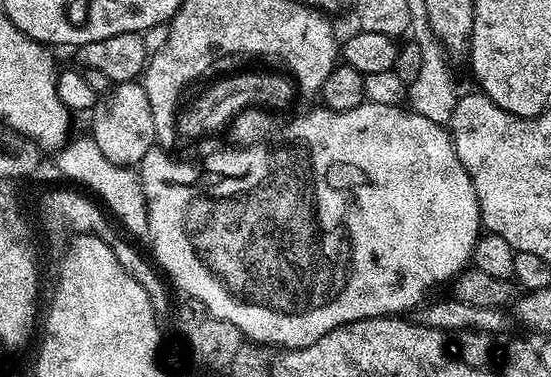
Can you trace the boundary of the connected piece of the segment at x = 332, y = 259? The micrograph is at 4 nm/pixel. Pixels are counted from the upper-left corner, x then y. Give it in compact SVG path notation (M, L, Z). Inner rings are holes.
M366 100L357 108L349 108L349 112L318 109L302 113L300 122L293 123L291 130L285 131L285 137L277 144L277 148L243 153L243 162L235 162L235 170L227 170L227 178L223 178L223 150L208 153L203 158L203 167L194 166L191 162L174 162L167 155L170 153L166 149L152 148L137 167L139 182L147 201L146 237L151 238L151 250L155 253L153 258L158 269L164 275L167 273L189 297L196 298L207 309L204 311L210 317L237 324L244 339L261 342L272 348L283 346L279 348L284 351L299 350L313 344L321 340L321 336L350 322L403 316L408 313L406 310L411 310L414 306L422 307L428 301L427 293L434 286L447 281L450 283L468 269L471 254L475 251L481 233L477 192L457 156L446 125L425 120L425 116L402 105L390 106Z

